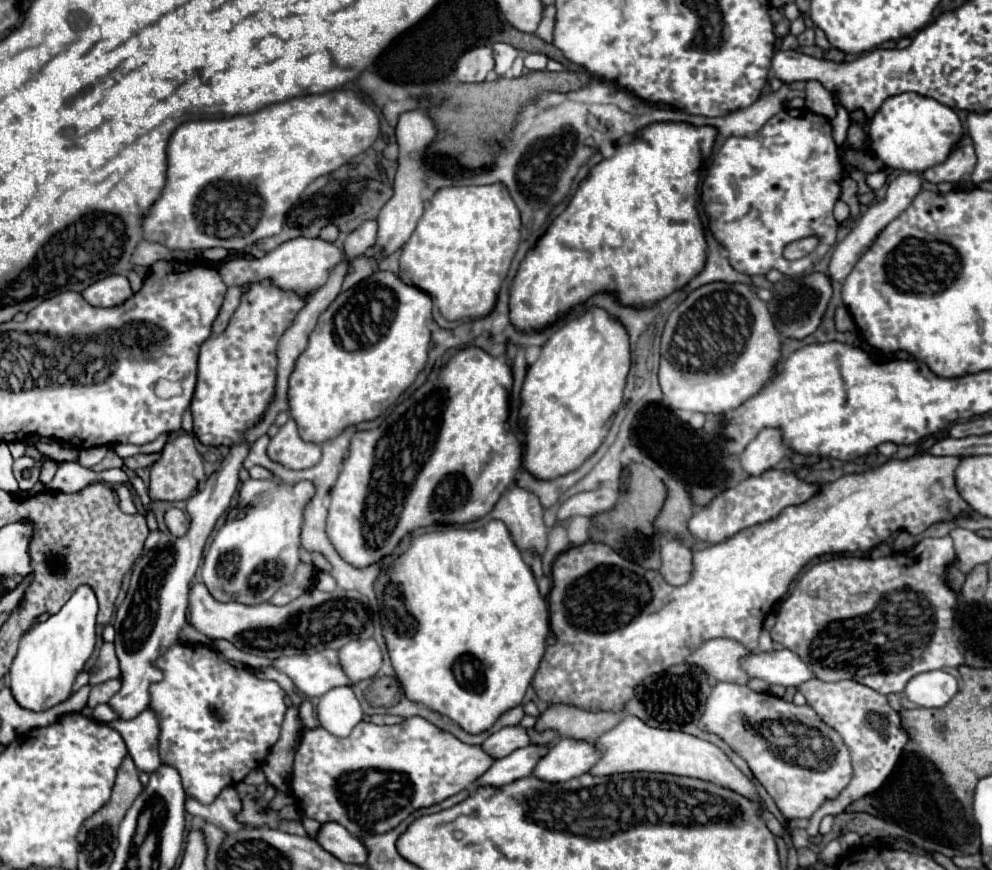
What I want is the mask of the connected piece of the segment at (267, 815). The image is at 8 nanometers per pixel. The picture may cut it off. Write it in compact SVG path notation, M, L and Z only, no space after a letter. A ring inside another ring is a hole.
M254 791L254 793L240 793L242 809L236 815L238 823L244 827L268 827L268 829L280 829L282 819L278 811L270 807L270 797L264 791Z

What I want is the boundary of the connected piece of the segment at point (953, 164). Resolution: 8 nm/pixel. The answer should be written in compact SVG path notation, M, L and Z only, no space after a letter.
M964 137L958 147L950 153L950 157L940 163L938 167L930 167L922 173L922 177L930 183L958 183L964 175L970 175L974 171L976 157L974 157L974 147L970 137Z

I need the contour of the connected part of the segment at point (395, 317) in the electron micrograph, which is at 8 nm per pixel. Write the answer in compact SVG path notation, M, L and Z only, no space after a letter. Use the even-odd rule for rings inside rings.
M374 271L370 277L340 293L320 315L316 329L310 333L308 347L296 359L290 375L290 417L296 421L302 441L322 445L352 425L380 417L424 369L430 349L428 323L432 325L432 301L428 293L402 285L400 277L390 271Z

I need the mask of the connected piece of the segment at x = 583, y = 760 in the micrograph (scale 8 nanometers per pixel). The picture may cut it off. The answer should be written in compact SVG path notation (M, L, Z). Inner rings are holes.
M560 739L546 757L536 765L534 773L538 779L560 783L580 777L602 757L602 751L594 743L582 739Z

